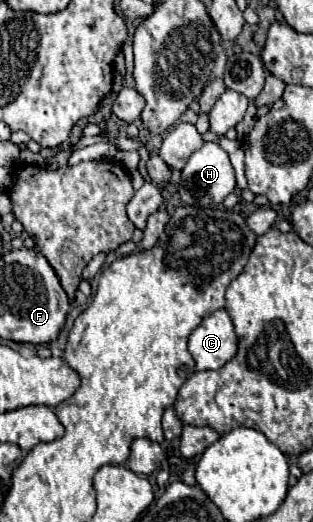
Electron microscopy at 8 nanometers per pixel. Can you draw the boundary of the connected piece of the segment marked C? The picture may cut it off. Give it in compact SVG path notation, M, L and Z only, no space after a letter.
M217 310L203 318L189 336L189 352L197 370L219 370L235 356L237 336L227 310Z

